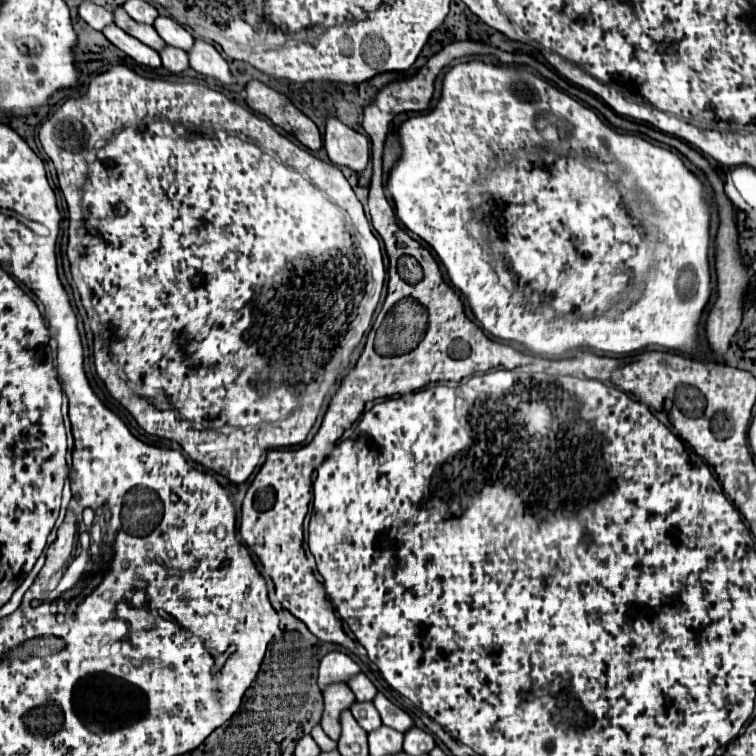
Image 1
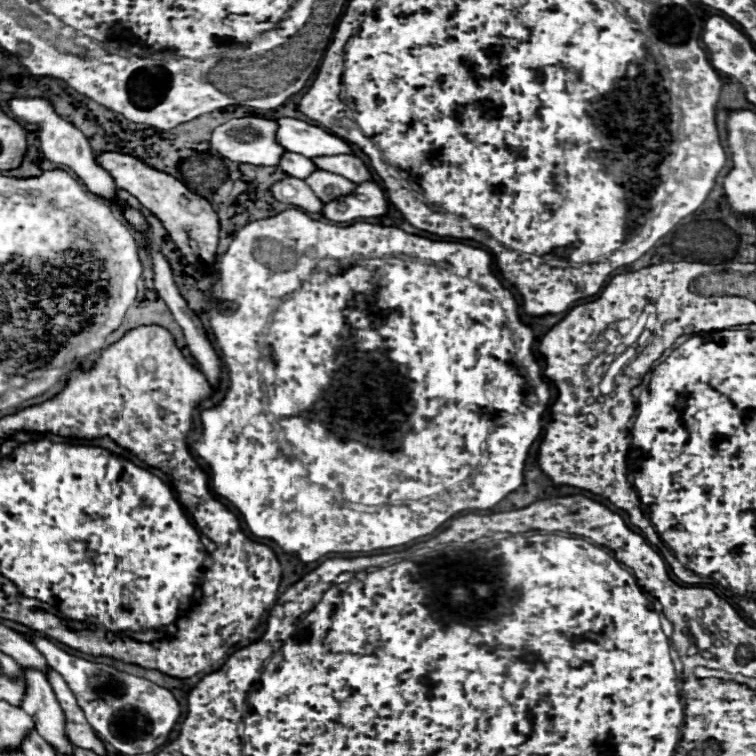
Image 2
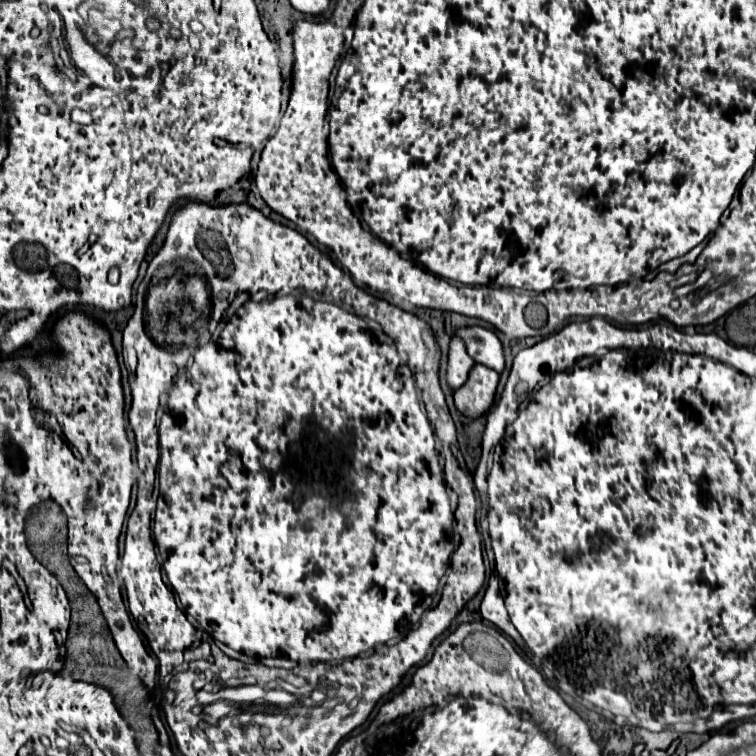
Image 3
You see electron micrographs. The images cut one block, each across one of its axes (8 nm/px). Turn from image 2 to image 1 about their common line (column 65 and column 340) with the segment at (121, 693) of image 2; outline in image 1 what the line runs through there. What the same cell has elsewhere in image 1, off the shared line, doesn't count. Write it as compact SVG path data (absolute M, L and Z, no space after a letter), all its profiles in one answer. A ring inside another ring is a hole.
M328 652L320 660L320 672L318 672L318 686L324 688L330 682L348 682L354 674L360 672L360 666L342 652Z

